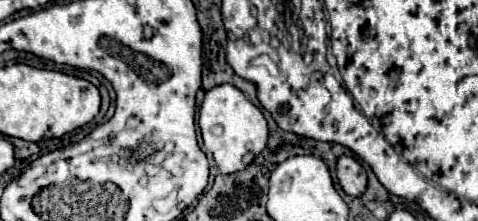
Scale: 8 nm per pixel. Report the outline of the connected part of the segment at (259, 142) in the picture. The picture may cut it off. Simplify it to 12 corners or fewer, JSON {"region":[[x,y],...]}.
{"region":[[230,83],[206,91],[198,117],[220,173],[266,147],[262,111]]}

